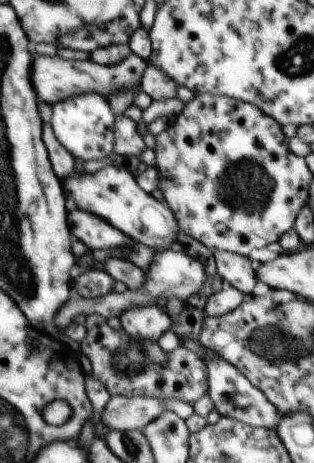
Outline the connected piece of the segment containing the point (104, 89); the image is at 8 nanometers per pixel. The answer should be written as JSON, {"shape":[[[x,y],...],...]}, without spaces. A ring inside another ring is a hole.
{"shape":[[[131,52],[119,63],[110,66],[100,66],[91,59],[64,60],[59,56],[39,57],[33,60],[32,79],[36,94],[49,106],[55,102],[72,98],[81,94],[94,93],[108,99],[109,94],[117,92],[138,92],[140,90],[140,79],[148,67],[146,60]]]}

